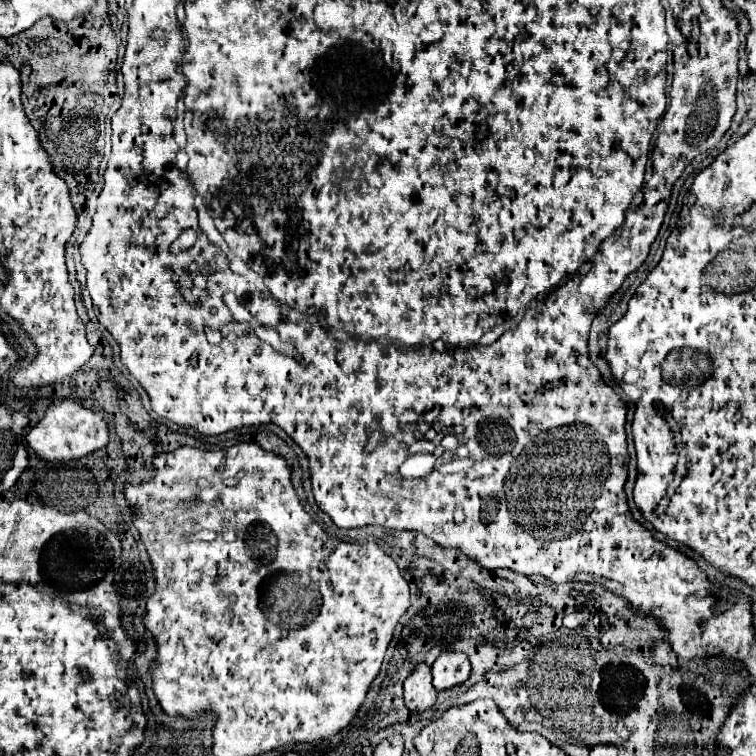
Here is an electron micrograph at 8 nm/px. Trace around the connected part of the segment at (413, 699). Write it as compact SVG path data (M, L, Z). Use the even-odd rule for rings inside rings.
M419 664L413 674L405 680L405 704L413 714L421 714L435 704L437 690L431 684L431 670Z

